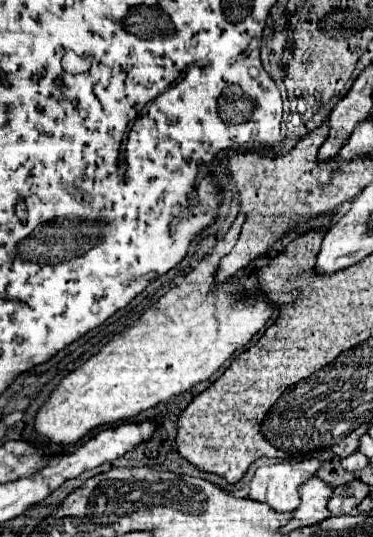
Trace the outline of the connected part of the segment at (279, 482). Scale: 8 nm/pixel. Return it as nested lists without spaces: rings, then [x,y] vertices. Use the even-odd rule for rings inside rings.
[[[319,459],[259,467],[251,479],[249,499],[269,503],[279,513],[295,511],[299,507],[299,487],[315,477],[321,467],[323,463]]]

